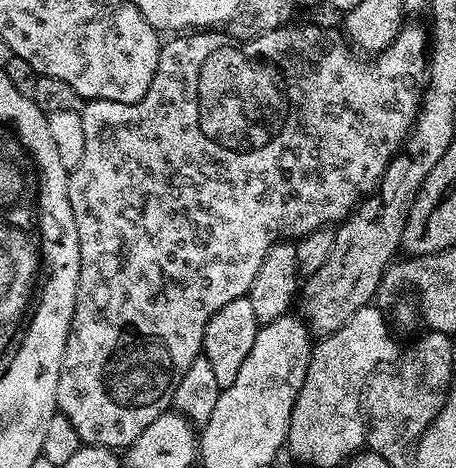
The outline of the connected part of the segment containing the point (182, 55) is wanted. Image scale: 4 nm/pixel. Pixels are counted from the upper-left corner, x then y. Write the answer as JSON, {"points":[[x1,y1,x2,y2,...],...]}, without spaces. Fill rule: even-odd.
{"points":[[291,23,285,29,277,29,247,41,237,41,226,31,194,31,189,35,175,36,178,37,175,41,170,41,167,45,165,42,159,48,156,75,152,75,152,87,148,87,144,99,140,99,136,103,116,103,108,99,100,99,99,101,86,101,83,104,80,112,84,123,84,159,80,159,78,166,70,170,70,178,68,179,68,203,72,203,72,215,76,215,76,235,80,235,80,283,76,287,76,311,72,315,68,343,64,347,64,359,60,367,60,383,56,383,58,412,64,414,72,422,72,427,76,427,76,435,80,435,83,445,99,445,115,451,125,450,154,420,160,419,160,415,167,413,173,406,176,387,180,383,180,379,184,379,184,371,188,371,192,359,196,359,202,353,202,340,208,319,212,319,212,315,216,315,216,311,220,311,220,307,224,307,224,303,232,303,232,299,240,299,249,294,252,283,256,279,256,271,260,271,260,263,264,263,264,259,273,245,279,244,283,238,306,237,312,231,334,227,345,221,357,209,358,202,369,197,378,188,378,183,390,165,390,160,396,156,403,141,409,137,410,130,414,128,414,120,418,118,418,106,422,104,424,82,428,77,428,33,423,26,421,29,418,25,403,24,397,35,394,36,393,43,387,49,382,50,373,59,363,59,356,55,355,50,351,48,339,30,337,33,334,29,321,29,318,25,298,24]]}

